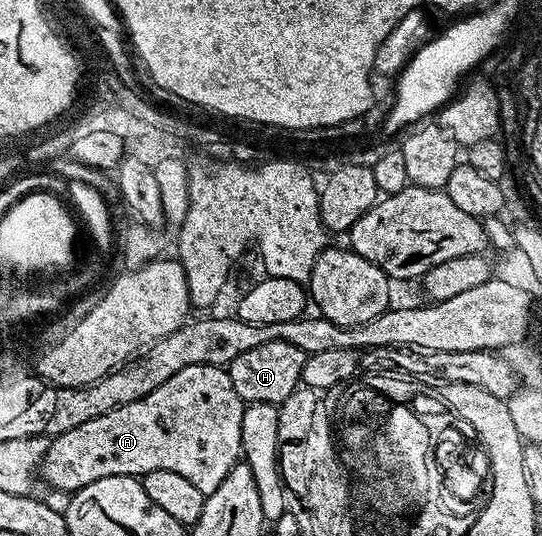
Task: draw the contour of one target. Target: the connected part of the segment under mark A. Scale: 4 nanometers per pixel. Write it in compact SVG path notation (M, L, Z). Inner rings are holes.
M197 364L172 374L164 386L156 386L152 394L136 402L128 402L119 408L108 410L99 417L84 422L75 429L53 437L47 452L41 459L40 476L47 480L49 487L69 494L79 492L84 486L100 478L132 476L141 478L152 470L172 470L188 478L196 490L212 493L228 478L234 465L243 455L241 446L241 418L244 402L232 386L232 378L225 367L216 364Z

